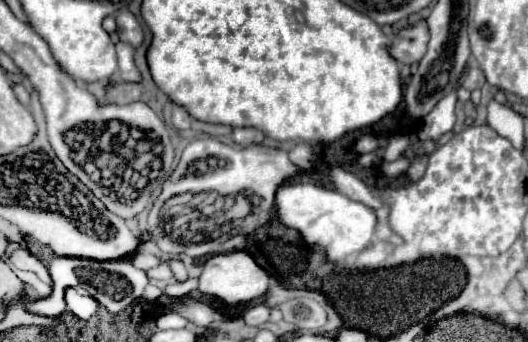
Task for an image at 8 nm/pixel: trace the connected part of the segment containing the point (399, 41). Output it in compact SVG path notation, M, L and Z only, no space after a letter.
M420 22L416 26L402 28L394 38L392 38L392 56L402 62L402 64L414 64L418 62L428 46L430 34L426 28L426 22Z

